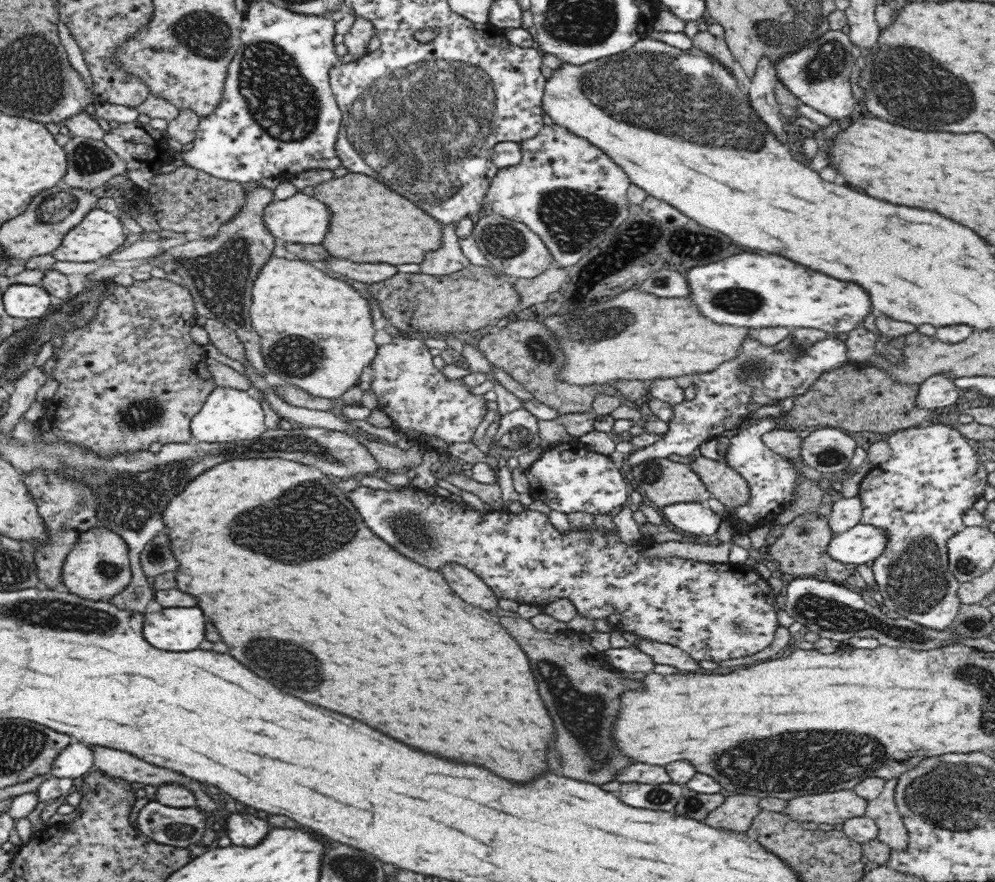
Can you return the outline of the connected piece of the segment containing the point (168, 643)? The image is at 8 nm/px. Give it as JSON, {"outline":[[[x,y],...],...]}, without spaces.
{"outline":[[[163,608],[144,613],[144,638],[158,650],[188,652],[204,640],[206,618],[198,608]]]}

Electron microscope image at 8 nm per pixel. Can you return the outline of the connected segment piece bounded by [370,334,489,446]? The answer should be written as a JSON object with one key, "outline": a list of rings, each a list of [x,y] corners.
{"outline":[[[396,334],[388,344],[377,348],[371,360],[371,388],[378,397],[378,408],[383,410],[399,431],[412,429],[419,444],[424,446],[424,434],[440,436],[447,444],[470,441],[478,424],[482,424],[488,406],[482,395],[468,393],[459,380],[446,381],[432,364],[429,348],[421,340]]]}

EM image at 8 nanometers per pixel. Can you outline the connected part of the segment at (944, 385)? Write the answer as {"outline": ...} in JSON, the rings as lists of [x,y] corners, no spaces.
{"outline":[[[942,371],[923,380],[919,386],[917,404],[919,408],[942,411],[955,407],[959,396],[954,379]]]}

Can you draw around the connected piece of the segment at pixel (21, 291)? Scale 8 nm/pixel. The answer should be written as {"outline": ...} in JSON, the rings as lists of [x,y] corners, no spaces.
{"outline":[[[16,284],[2,292],[2,301],[6,314],[14,318],[41,318],[50,308],[50,295],[40,285]]]}

